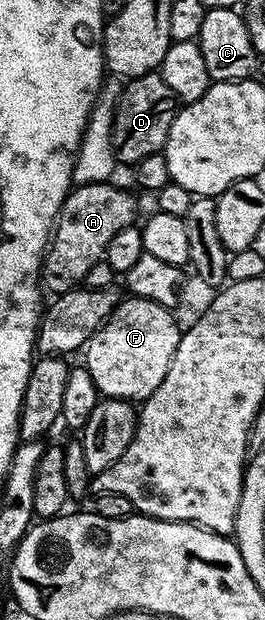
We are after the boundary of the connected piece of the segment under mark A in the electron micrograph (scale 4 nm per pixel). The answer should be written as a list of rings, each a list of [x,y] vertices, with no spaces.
[[[111,181],[85,183],[67,194],[67,200],[55,220],[41,268],[42,286],[52,296],[64,295],[66,291],[80,286],[86,280],[89,269],[93,269],[93,265],[106,256],[113,237],[136,222],[134,197],[113,184]]]

